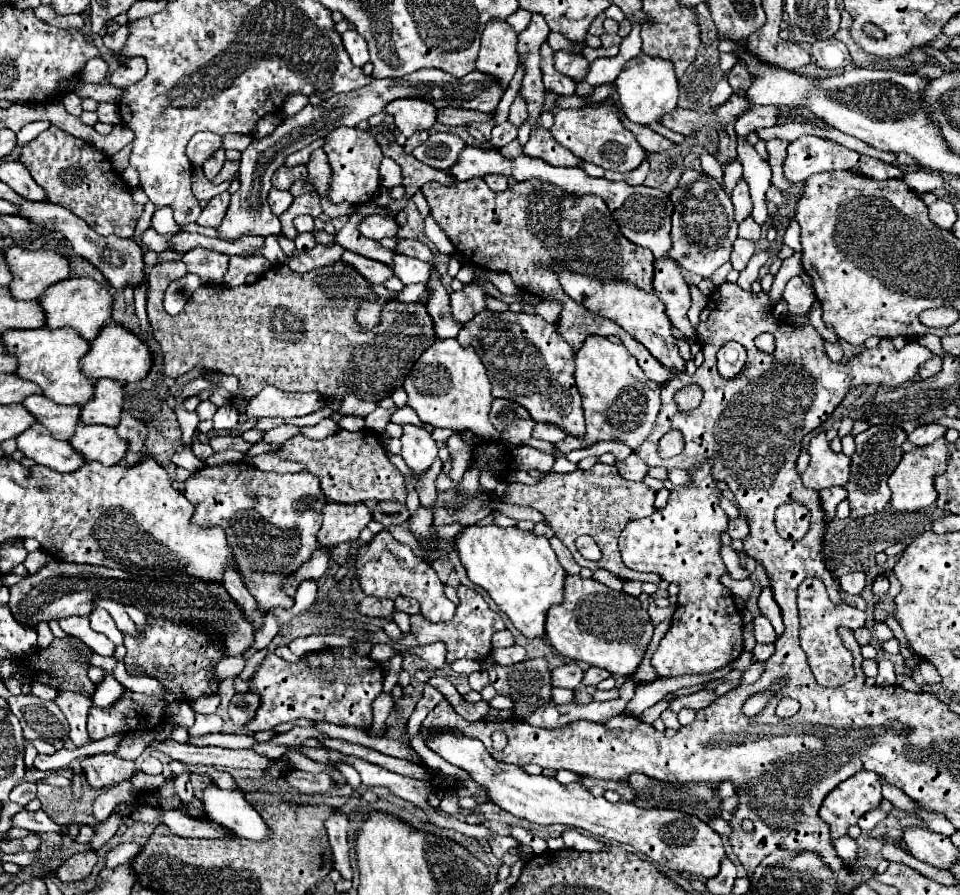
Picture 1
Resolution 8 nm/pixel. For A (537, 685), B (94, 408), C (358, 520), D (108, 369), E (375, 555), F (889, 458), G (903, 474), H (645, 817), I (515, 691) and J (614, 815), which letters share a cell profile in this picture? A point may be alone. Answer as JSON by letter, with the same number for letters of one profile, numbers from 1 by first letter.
{"A":1,"B":2,"C":3,"D":4,"E":5,"F":6,"G":7,"H":8,"I":1,"J":8}

